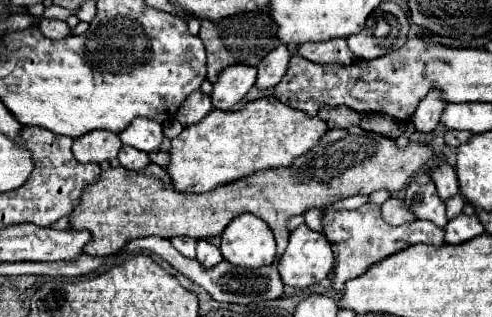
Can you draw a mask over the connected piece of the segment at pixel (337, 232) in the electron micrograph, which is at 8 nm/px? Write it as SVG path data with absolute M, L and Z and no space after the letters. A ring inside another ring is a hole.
M367 203L355 211L325 207L321 223L323 223L323 235L331 243L331 249L335 255L333 289L339 293L343 291L343 285L349 279L363 275L371 265L387 259L393 253L399 253L417 243L429 243L429 245L445 243L445 239L443 239L445 231L437 225L431 225L431 221L413 221L413 223L405 223L399 227L387 225L381 217L381 207L373 205L373 203Z

